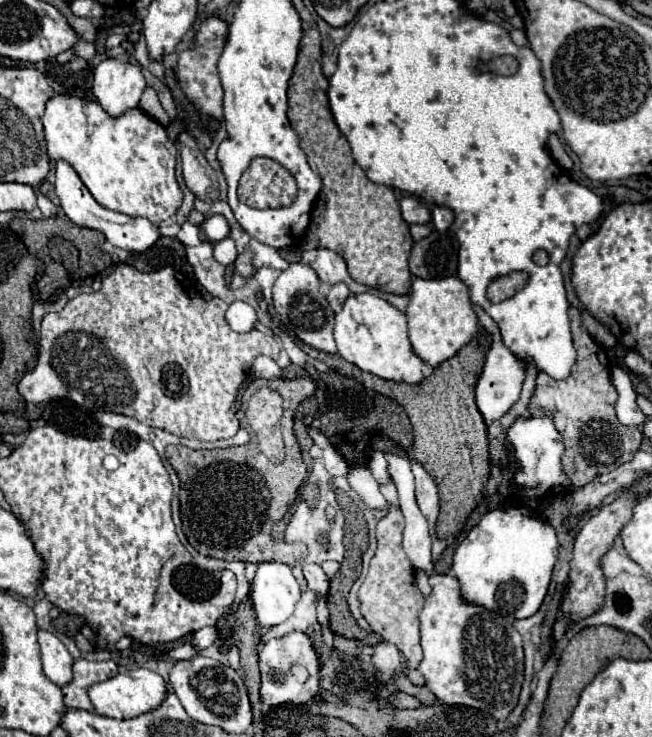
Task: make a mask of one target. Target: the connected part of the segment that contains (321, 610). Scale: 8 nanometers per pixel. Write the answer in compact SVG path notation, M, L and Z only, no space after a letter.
M327 596L320 597L317 604L317 621L322 630L329 624L329 610L327 608Z

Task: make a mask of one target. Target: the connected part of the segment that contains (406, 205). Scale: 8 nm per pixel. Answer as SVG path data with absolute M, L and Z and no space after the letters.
M408 196L400 202L400 208L402 208L402 216L408 224L428 224L432 218L430 218L430 210L426 208L424 202L420 202L418 198L414 196Z

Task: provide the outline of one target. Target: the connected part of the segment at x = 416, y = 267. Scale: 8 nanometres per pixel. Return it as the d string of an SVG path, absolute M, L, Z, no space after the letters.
M432 230L432 234L414 244L410 252L410 272L418 278L454 276L458 268L458 242L452 236Z

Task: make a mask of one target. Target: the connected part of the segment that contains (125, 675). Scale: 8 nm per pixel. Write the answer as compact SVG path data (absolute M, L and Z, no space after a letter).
M132 668L132 670L120 672L118 676L114 676L110 680L90 686L90 690L88 690L88 696L90 696L96 712L100 716L108 716L108 718L136 718L140 714L152 712L164 702L166 694L168 694L168 688L166 688L164 678L146 668Z

